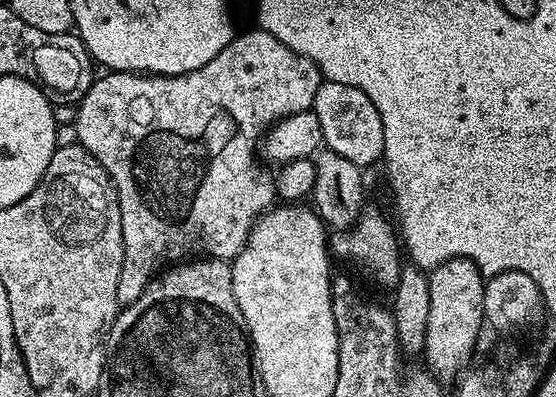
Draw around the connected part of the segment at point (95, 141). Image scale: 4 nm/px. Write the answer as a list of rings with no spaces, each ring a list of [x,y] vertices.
[[[252,29],[246,34],[238,33],[234,36],[227,44],[227,48],[223,48],[223,52],[219,52],[219,56],[215,56],[215,60],[207,60],[207,64],[203,64],[203,68],[195,68],[195,72],[176,74],[170,78],[165,77],[164,74],[131,74],[128,70],[105,72],[102,73],[102,78],[100,75],[79,99],[75,123],[79,128],[79,145],[87,152],[91,152],[91,156],[95,156],[95,160],[99,160],[99,164],[112,180],[119,200],[125,247],[123,248],[123,272],[119,272],[119,284],[117,285],[118,307],[124,308],[135,300],[139,300],[139,296],[143,296],[147,284],[170,264],[180,264],[186,260],[196,259],[198,256],[222,260],[236,258],[237,253],[245,247],[245,242],[258,218],[274,205],[275,182],[271,174],[261,170],[259,143],[279,120],[304,110],[312,110],[315,92],[319,92],[323,79],[319,68],[308,56],[299,56],[299,52],[279,44],[279,40],[275,40],[275,36],[271,36],[266,30]]]

